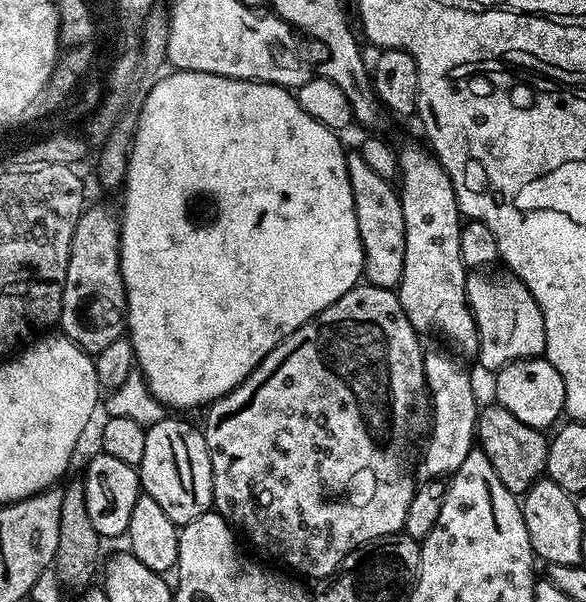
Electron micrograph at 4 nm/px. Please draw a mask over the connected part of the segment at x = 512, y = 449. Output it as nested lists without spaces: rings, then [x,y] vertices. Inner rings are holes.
[[[489,402],[481,407],[480,416],[476,419],[476,438],[486,458],[490,458],[490,466],[494,466],[494,474],[502,478],[502,486],[506,486],[506,490],[523,494],[530,490],[535,480],[545,475],[549,437],[541,429],[526,426],[526,422],[514,418],[514,414],[501,404]]]

